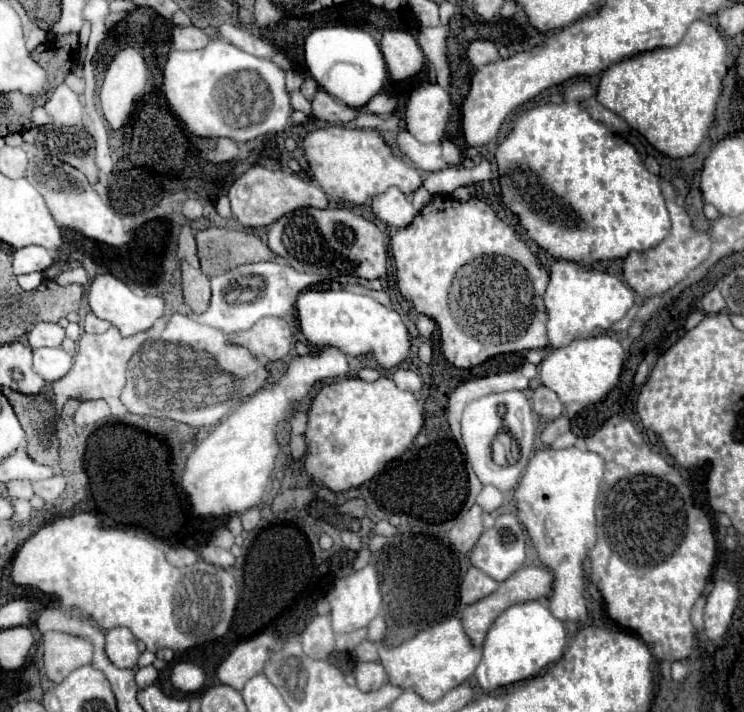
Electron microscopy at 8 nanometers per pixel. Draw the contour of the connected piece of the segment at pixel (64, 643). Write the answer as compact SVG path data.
M45 632L43 634L43 662L45 676L53 684L59 684L73 672L73 668L91 664L93 644L81 640L79 636L65 632Z

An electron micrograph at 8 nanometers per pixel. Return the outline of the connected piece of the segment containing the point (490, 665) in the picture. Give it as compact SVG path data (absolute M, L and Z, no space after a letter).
M523 602L507 608L489 628L483 642L483 660L475 670L475 678L483 690L497 690L521 682L525 678L537 676L547 664L557 662L563 656L567 644L565 626L551 610L539 602Z

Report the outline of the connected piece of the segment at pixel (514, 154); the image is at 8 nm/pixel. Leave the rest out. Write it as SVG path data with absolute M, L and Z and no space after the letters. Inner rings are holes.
M589 80L565 84L561 104L543 104L519 114L511 134L495 152L503 204L519 216L527 236L553 258L583 266L625 258L629 252L651 250L671 230L659 176L645 168L639 152L627 140L615 136L603 122L591 118L585 106L591 96L595 96L595 88Z

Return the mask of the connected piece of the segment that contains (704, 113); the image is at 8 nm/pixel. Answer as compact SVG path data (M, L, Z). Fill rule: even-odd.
M695 20L685 38L671 48L655 48L611 64L599 82L597 102L639 130L659 152L671 158L691 156L709 132L721 82L727 74L727 42L721 30Z

